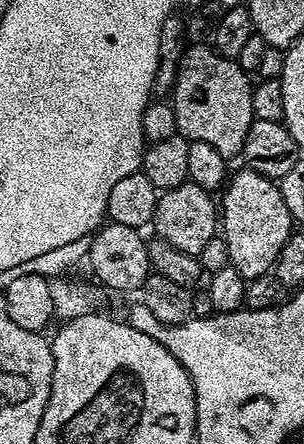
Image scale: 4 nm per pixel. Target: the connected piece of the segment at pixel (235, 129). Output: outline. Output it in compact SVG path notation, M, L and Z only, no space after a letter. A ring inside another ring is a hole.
M196 43L183 48L176 65L176 78L170 88L170 102L172 104L172 118L175 122L177 132L189 141L206 141L206 145L214 145L218 153L226 157L239 156L244 149L246 133L250 129L254 118L252 113L252 88L254 86L249 72L240 68L235 59L228 59L218 54L216 48L211 45Z

